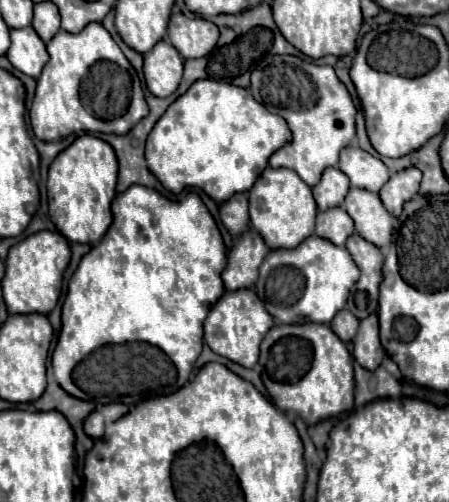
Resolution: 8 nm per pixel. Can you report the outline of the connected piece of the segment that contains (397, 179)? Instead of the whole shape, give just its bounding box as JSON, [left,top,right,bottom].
[379,166,421,216]

